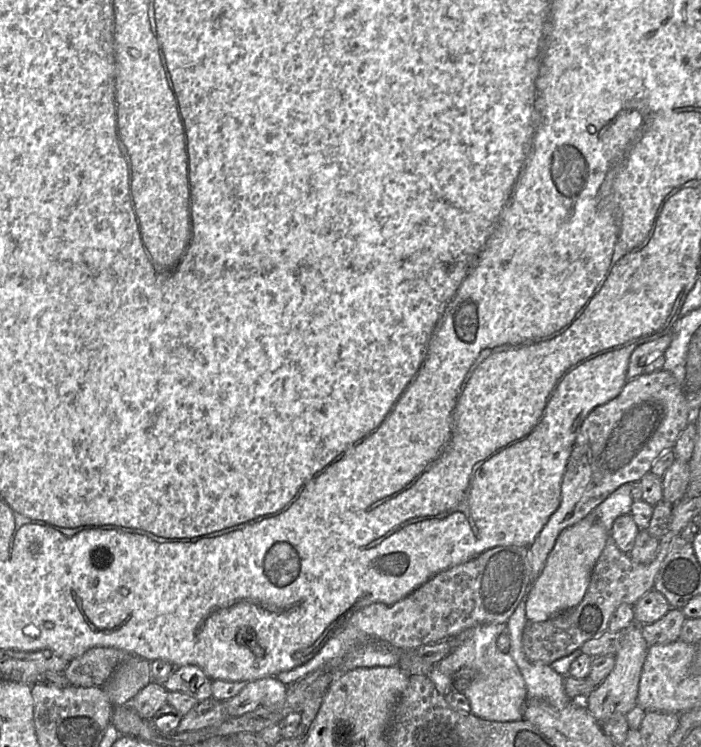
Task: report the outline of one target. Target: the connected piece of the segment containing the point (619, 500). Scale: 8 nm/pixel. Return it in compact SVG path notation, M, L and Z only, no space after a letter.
M626 483L618 487L592 511L608 533L619 516L630 514L633 503L630 495L631 484Z

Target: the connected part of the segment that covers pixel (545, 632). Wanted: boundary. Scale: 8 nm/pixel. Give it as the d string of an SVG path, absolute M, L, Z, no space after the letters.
M666 530L659 538L658 550L653 561L649 564L641 564L621 552L609 534L605 547L593 568L582 601L547 621L531 622L527 619L522 634L522 647L526 659L535 664L551 665L554 661L580 649L585 642L600 637L608 630L611 615L621 604L634 605L653 589L657 573L675 536L672 530Z

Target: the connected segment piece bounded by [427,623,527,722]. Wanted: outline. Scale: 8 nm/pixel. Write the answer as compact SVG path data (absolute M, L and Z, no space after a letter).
M506 623L479 625L463 631L456 637L453 637L456 642L454 651L435 664L427 676L434 683L437 691L445 695L453 689L454 675L463 667L469 668L473 671L473 679L462 693L470 703L470 713L488 721L513 722L523 720L527 689L524 678L514 659L508 653L502 653L497 648L497 639L503 632L507 632Z

